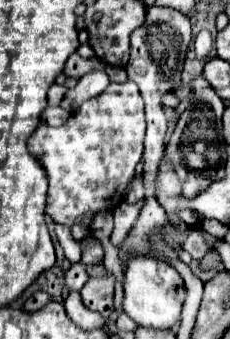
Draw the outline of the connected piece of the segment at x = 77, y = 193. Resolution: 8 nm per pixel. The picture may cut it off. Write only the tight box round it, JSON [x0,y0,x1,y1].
[29,81,145,229]

